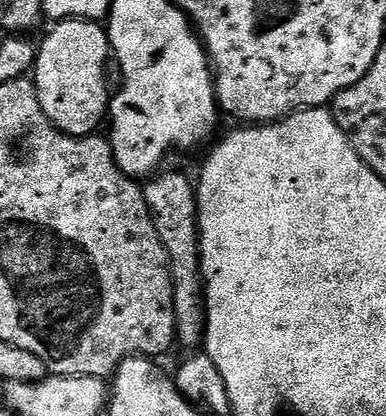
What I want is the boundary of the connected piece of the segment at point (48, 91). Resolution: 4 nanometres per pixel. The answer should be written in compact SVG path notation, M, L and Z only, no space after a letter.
M71 18L57 23L58 26L38 46L38 59L34 61L32 81L40 108L44 108L44 116L60 132L73 138L85 138L93 135L98 125L103 125L108 114L108 107L112 97L111 91L106 91L106 61L111 61L110 36L105 25L94 20Z

